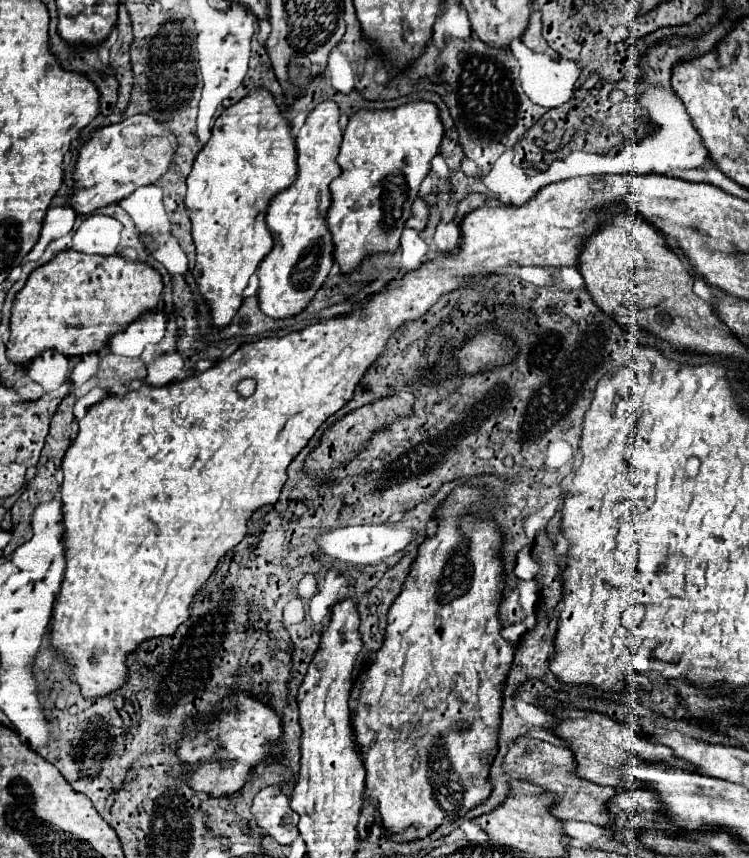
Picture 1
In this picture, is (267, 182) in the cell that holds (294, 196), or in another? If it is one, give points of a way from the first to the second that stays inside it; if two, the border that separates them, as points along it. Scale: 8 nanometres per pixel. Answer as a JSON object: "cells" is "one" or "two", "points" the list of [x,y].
{"cells":"two","points":[[268,227],[266,224],[266,212],[268,212],[270,202],[276,197],[276,194],[287,190],[296,181],[298,154]]}

